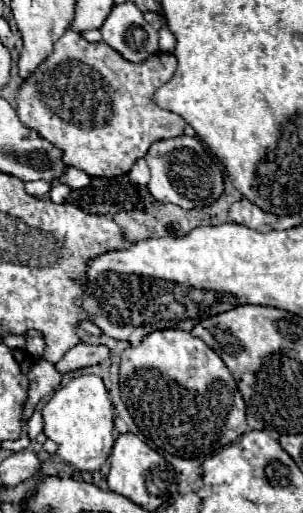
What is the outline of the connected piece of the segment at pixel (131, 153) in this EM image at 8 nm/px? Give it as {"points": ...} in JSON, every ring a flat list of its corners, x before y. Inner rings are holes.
{"points":[[65,31,53,47,53,53,21,83,17,91,17,115,25,127,35,127,39,135,63,147,63,161,69,167,81,169,91,177,119,177,131,165,145,157,147,149,161,139,183,135,183,117,157,107,153,93,165,85,177,69,177,59,171,53,155,53,141,63,127,61,107,43,89,43,79,33]]}

